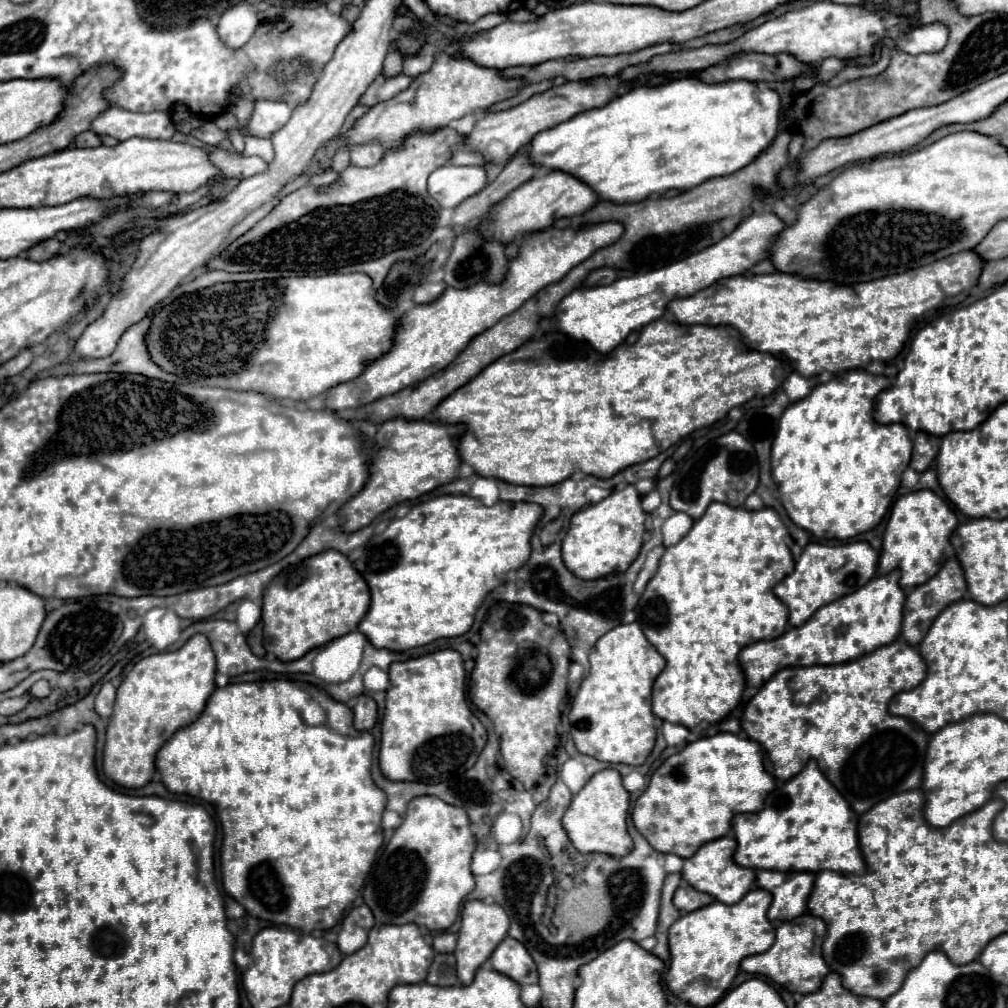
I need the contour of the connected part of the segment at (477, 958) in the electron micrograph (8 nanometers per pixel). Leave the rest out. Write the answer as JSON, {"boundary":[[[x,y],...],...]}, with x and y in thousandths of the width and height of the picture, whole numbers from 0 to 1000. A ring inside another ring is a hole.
{"boundary":[[[463,894],[457,902],[457,924],[453,932],[451,951],[453,951],[453,969],[459,977],[465,977],[471,969],[471,963],[487,949],[491,939],[503,930],[505,912],[501,902],[495,896],[481,896],[481,894]]]}

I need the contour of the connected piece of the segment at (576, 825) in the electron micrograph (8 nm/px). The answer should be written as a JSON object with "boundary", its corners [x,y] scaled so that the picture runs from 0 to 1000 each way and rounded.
{"boundary":[[[598,763],[590,767],[584,777],[568,791],[564,803],[559,811],[559,820],[576,846],[602,846],[602,848],[622,848],[628,842],[628,834],[622,826],[622,807],[624,807],[624,787],[618,781],[618,773],[610,763]]]}

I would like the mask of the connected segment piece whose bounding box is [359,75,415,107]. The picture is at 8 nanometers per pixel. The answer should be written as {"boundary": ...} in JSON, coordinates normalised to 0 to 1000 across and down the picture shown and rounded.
{"boundary":[[[376,74],[368,84],[366,88],[356,96],[356,104],[362,104],[362,106],[370,106],[378,100],[384,100],[384,98],[390,98],[392,94],[400,92],[412,78],[410,76],[404,76],[404,74],[394,74],[394,76],[380,76]]]}

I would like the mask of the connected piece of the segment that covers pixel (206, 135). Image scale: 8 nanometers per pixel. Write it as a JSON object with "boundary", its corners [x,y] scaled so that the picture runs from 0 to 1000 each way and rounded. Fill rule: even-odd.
{"boundary":[[[207,120],[207,122],[203,122],[201,126],[193,128],[189,134],[191,134],[191,136],[195,136],[197,140],[205,142],[205,144],[211,144],[211,146],[215,146],[221,138],[225,138],[225,136],[227,136],[227,132],[225,132],[225,130],[219,130],[211,120]]]}

